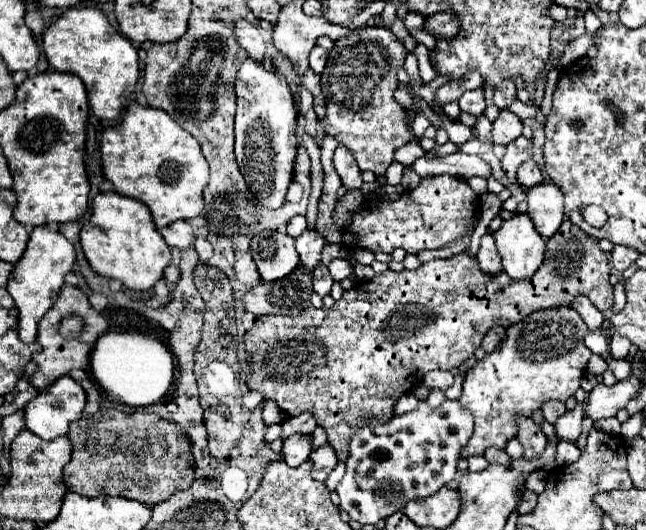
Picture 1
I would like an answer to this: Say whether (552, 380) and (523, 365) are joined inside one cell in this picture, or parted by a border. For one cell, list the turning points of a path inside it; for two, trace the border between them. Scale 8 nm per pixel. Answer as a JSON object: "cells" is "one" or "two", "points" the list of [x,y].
{"cells":"one","points":[[538,372]]}

